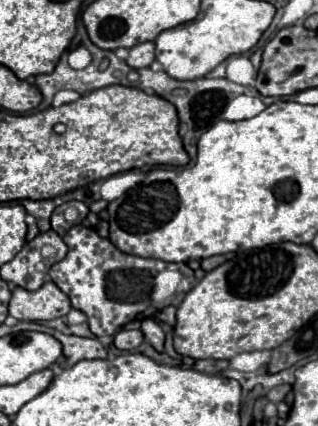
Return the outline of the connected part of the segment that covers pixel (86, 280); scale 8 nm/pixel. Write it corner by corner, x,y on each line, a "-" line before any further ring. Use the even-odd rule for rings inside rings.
83,224
73,226
63,236
69,252
67,256
57,262
49,270
49,278
69,296
71,306
81,310
87,316
87,324
91,332
101,336
115,334
121,326
125,326
131,320
145,320
155,316
165,306
179,306
183,296
197,284
193,270
187,264
169,264
157,258
143,258
135,254
125,254
119,248
115,248
109,238
101,238
97,230
87,228
-
161,270
179,270
183,274
183,280
175,292
175,296
167,298
165,302
155,302
151,298
153,292
153,278

